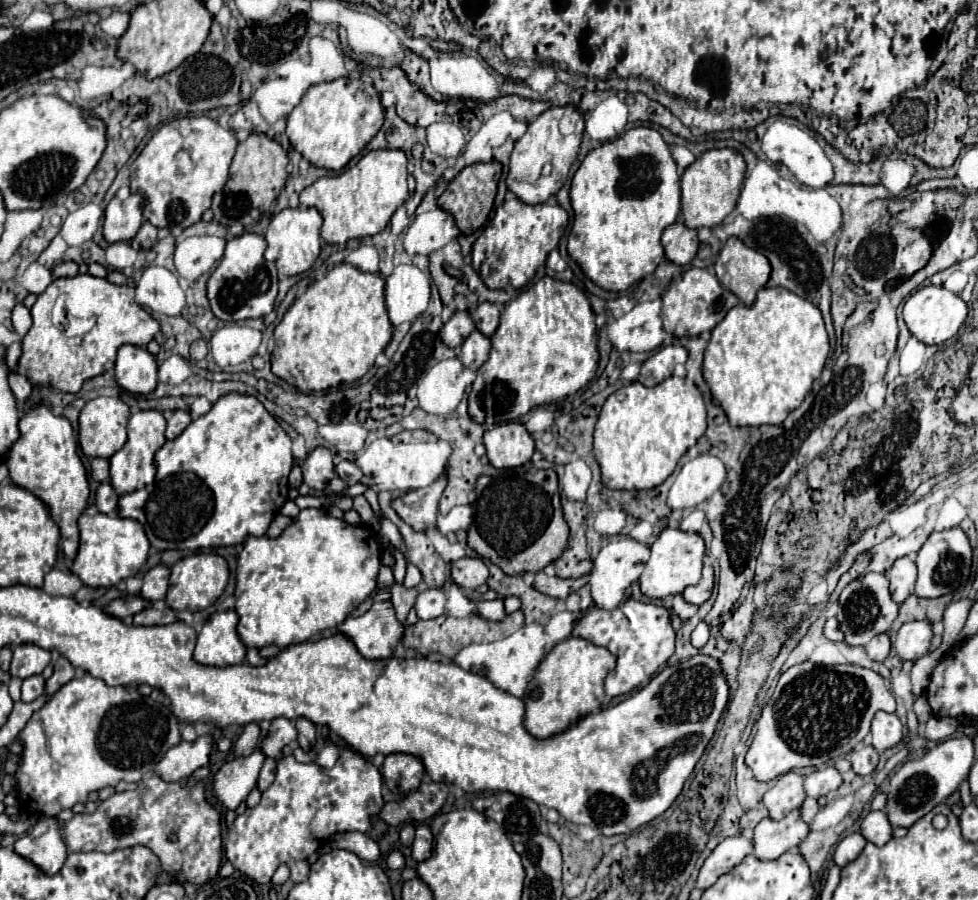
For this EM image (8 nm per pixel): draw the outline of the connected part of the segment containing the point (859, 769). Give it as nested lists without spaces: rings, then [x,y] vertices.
[[[861,746],[861,748],[853,750],[853,754],[851,754],[853,770],[855,770],[855,774],[861,774],[861,776],[873,774],[877,762],[879,762],[879,754],[873,746]]]

